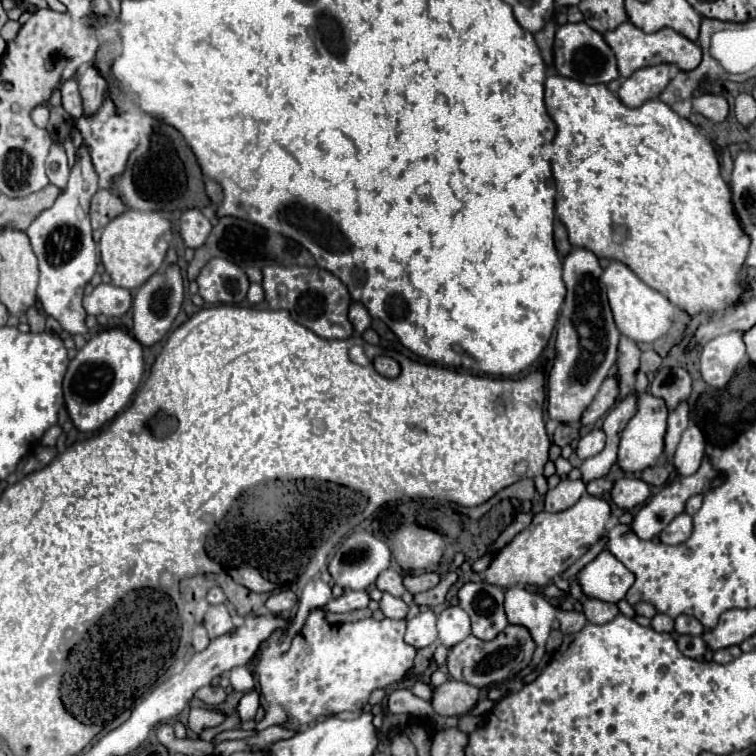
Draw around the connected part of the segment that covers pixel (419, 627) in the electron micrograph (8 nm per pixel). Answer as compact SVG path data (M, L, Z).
M422 610L416 618L408 620L408 630L404 642L414 648L426 648L438 640L436 614L432 610Z

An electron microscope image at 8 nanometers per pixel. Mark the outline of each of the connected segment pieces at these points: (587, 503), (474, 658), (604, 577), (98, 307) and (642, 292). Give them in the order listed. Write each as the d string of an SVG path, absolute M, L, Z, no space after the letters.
M584 494L574 506L562 512L538 512L532 518L530 526L522 530L508 546L504 546L498 556L494 556L492 564L484 572L486 582L500 588L512 588L518 582L546 586L568 566L572 566L580 556L584 556L590 546L606 534L606 522L610 514L610 504L604 498L592 494Z
M508 624L490 642L482 642L476 636L468 636L460 644L452 646L446 666L448 666L448 672L454 680L462 680L462 682L468 682L472 686L484 688L484 686L496 684L496 682L506 682L506 680L516 678L530 664L534 648L536 648L536 644L524 626Z
M602 550L598 558L592 560L576 578L588 598L614 604L622 600L628 588L634 584L634 574L608 550Z
M100 284L92 290L92 294L84 296L82 306L88 314L104 314L104 316L122 316L128 312L132 304L132 296L126 288L118 288L114 284Z
M610 262L610 266L602 274L602 282L606 284L608 302L614 314L616 328L620 334L634 342L654 342L660 336L664 336L674 320L674 306L666 296L662 296L658 290L646 286L626 264L622 262Z

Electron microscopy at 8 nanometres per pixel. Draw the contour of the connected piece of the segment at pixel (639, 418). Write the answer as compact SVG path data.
M642 394L638 400L638 412L636 416L626 424L622 438L620 438L620 448L618 448L618 466L624 472L642 472L644 468L650 468L658 462L658 458L664 452L664 434L666 434L666 420L668 420L668 410L658 400L656 396Z

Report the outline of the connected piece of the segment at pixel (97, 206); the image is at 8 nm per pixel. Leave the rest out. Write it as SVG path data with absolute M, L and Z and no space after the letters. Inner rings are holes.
M100 188L92 202L90 202L90 218L92 218L92 228L104 228L114 216L122 214L126 210L126 206L122 204L122 200L118 198L118 194L114 190L104 190Z

